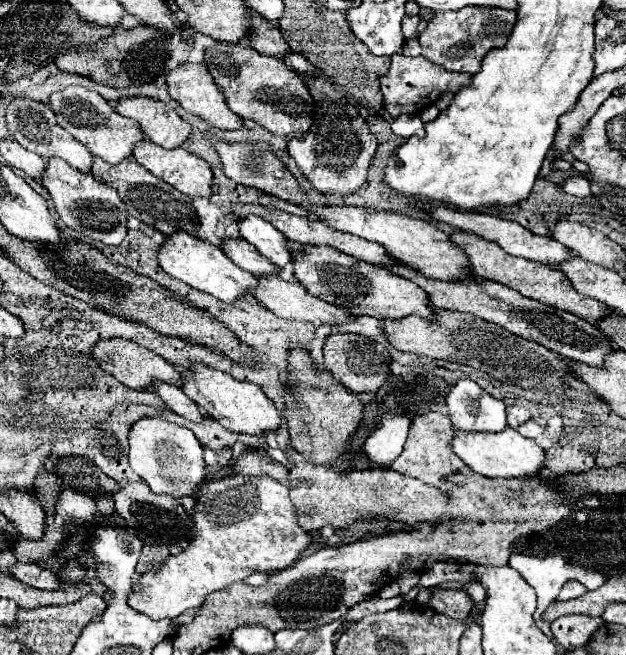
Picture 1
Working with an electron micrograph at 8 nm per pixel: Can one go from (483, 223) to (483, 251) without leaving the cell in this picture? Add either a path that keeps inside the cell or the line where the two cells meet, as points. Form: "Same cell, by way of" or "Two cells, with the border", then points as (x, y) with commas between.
Two cells, with the border (460, 231), (467, 231), (485, 240), (495, 242), (507, 254), (539, 262), (540, 265), (559, 267)

